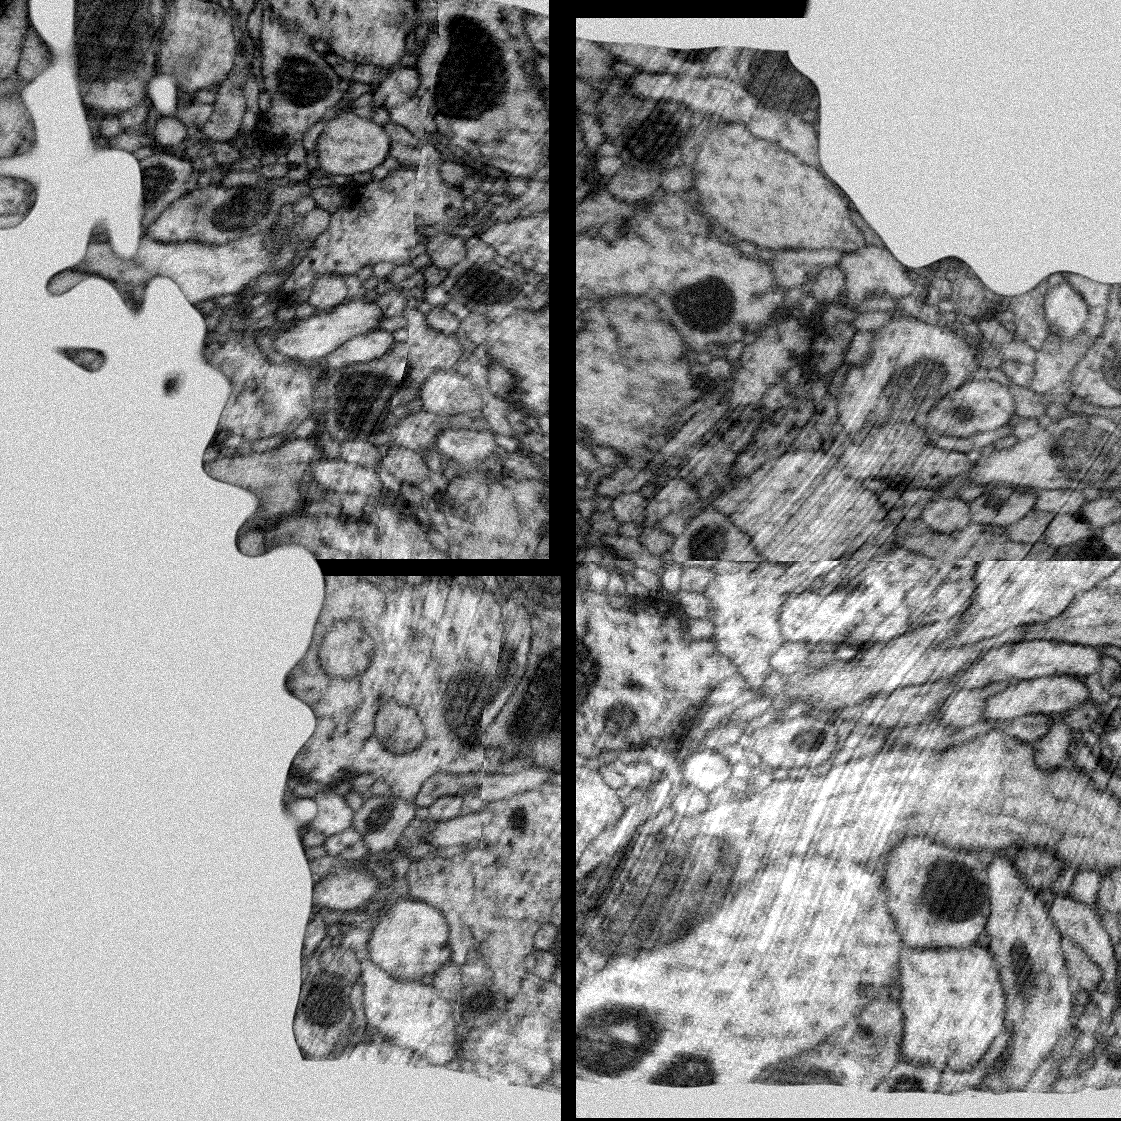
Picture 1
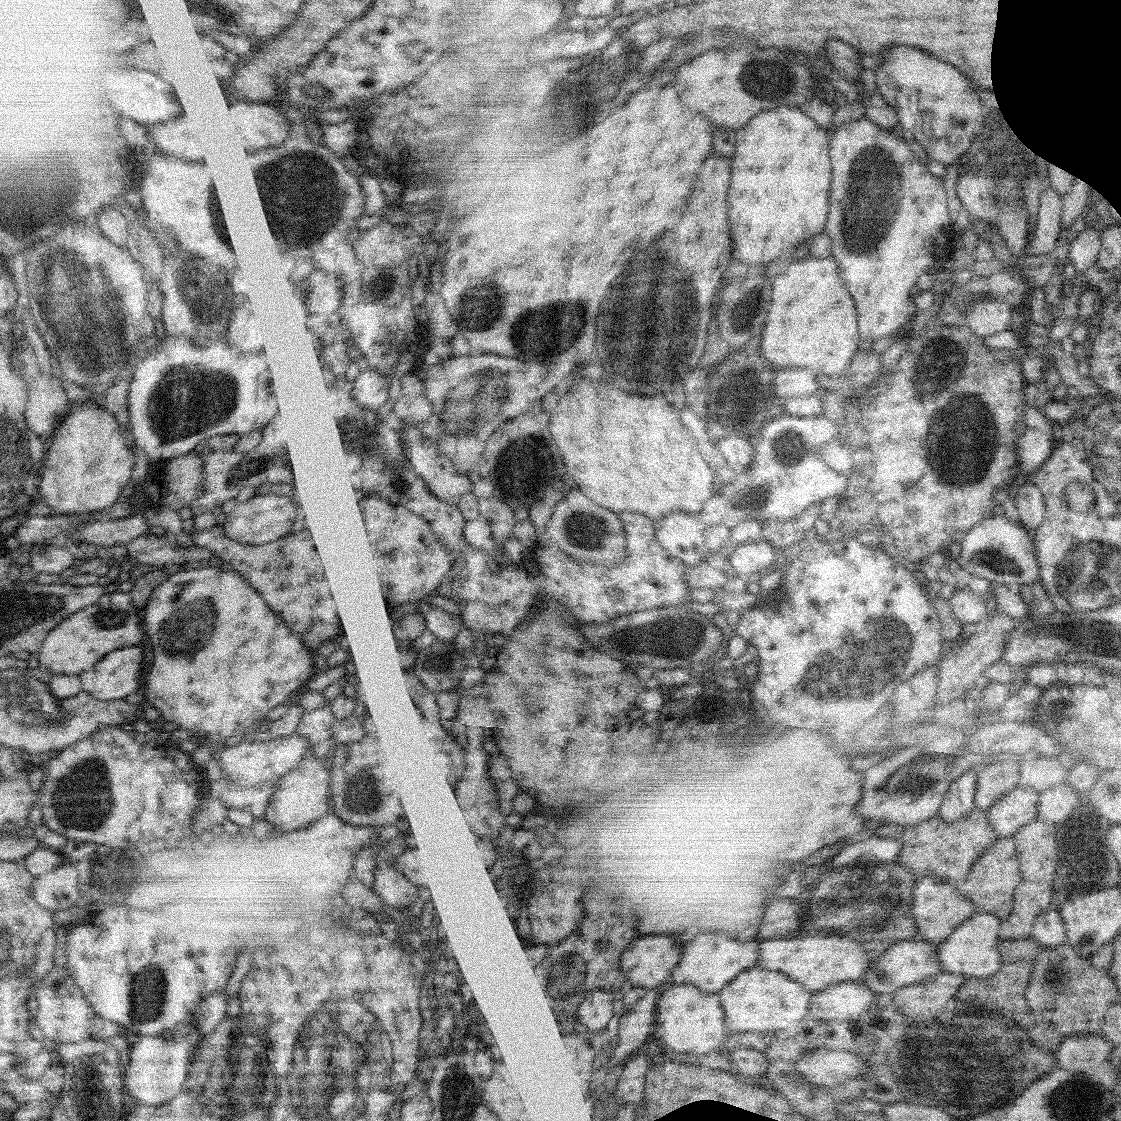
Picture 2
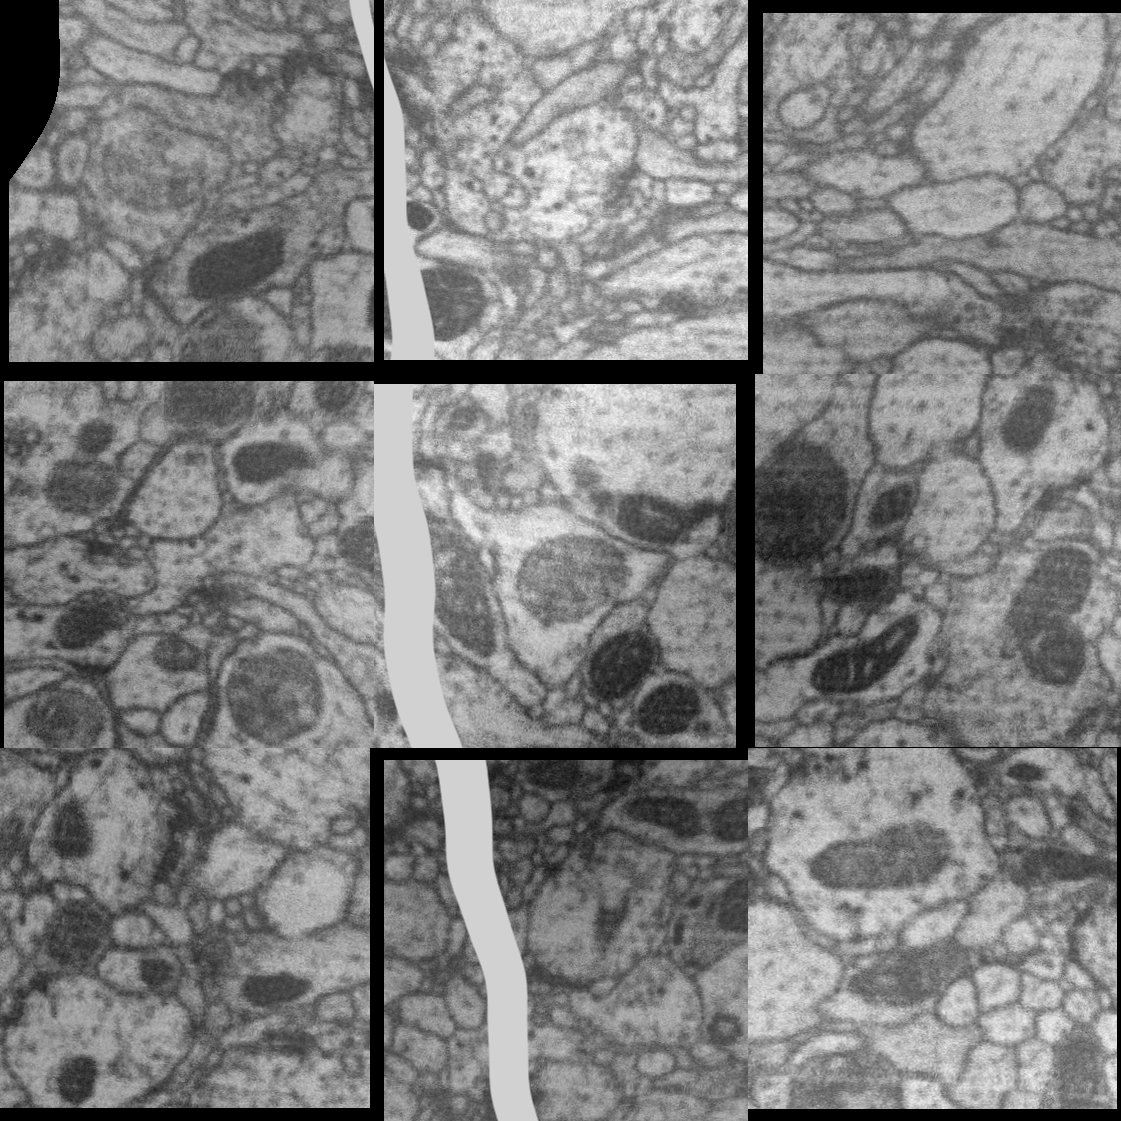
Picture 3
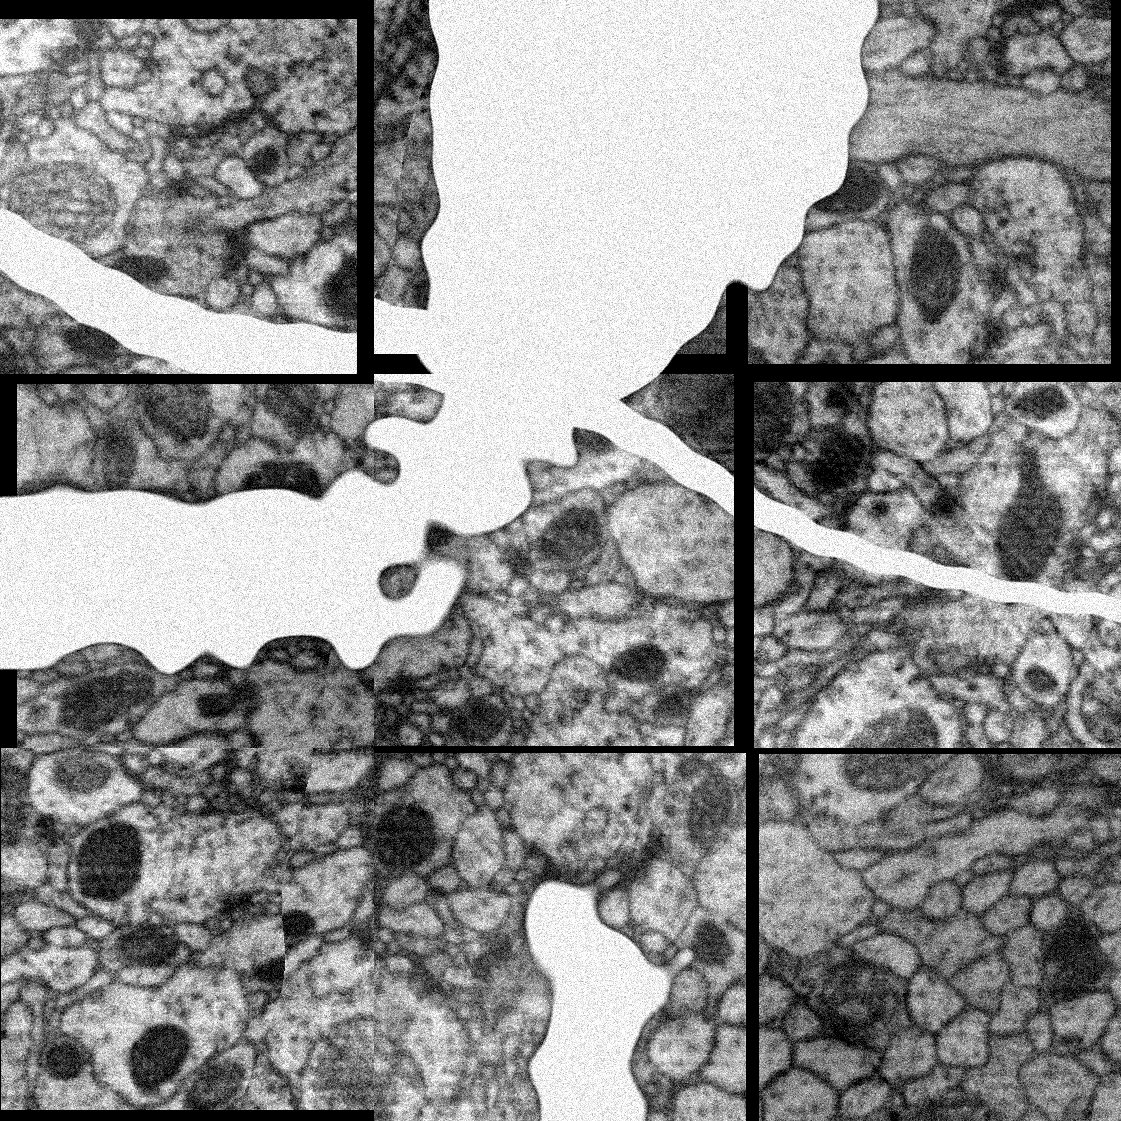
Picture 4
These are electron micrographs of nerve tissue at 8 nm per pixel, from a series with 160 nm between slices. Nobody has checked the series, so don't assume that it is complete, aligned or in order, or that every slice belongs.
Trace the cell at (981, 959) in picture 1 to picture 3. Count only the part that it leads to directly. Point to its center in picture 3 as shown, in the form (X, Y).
(932, 391)

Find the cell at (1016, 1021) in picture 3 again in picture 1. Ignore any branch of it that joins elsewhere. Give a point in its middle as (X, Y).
(1030, 530)

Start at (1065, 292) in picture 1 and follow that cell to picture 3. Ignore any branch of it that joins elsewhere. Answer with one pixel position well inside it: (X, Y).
(1048, 767)

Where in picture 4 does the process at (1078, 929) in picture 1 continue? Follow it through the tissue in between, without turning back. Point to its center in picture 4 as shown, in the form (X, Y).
(949, 196)

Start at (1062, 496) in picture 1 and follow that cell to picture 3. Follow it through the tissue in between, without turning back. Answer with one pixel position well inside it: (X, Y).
(1038, 995)

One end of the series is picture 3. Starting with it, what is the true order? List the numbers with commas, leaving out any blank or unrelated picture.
3, 2, 4, 1

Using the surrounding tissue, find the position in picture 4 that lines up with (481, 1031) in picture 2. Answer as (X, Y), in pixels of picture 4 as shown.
(522, 1085)

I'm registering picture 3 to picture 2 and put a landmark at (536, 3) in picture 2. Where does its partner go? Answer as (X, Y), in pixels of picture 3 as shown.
(695, 177)

